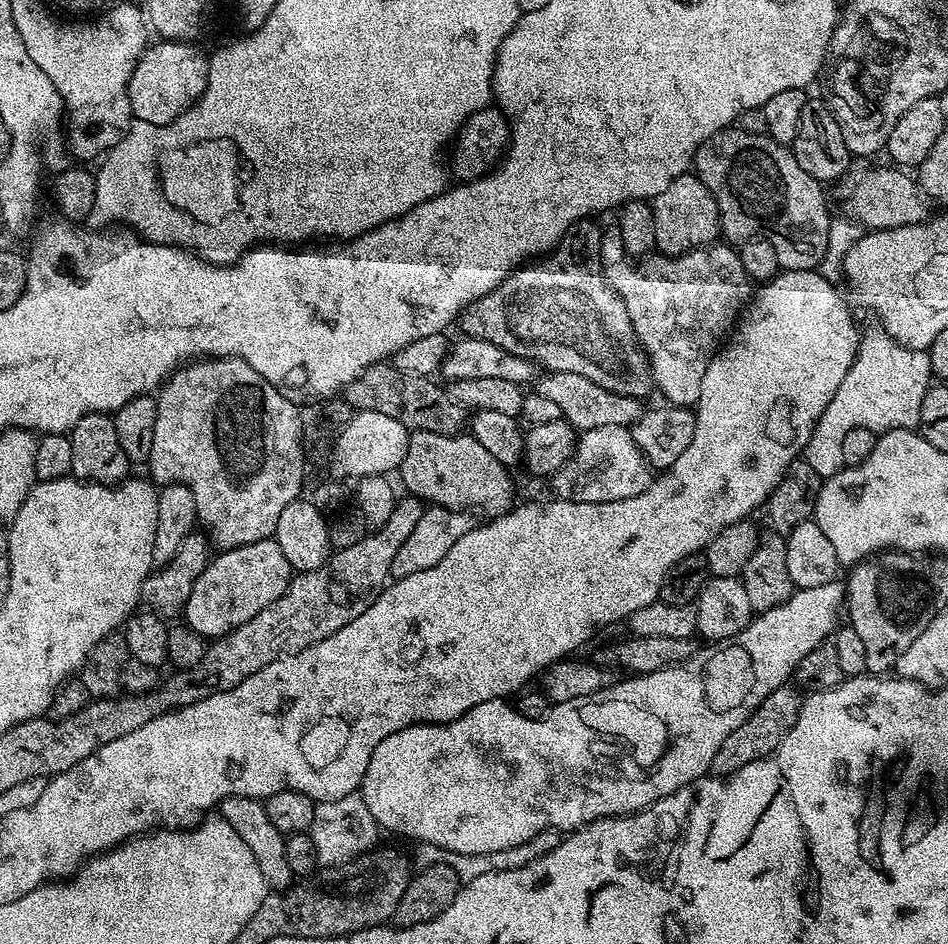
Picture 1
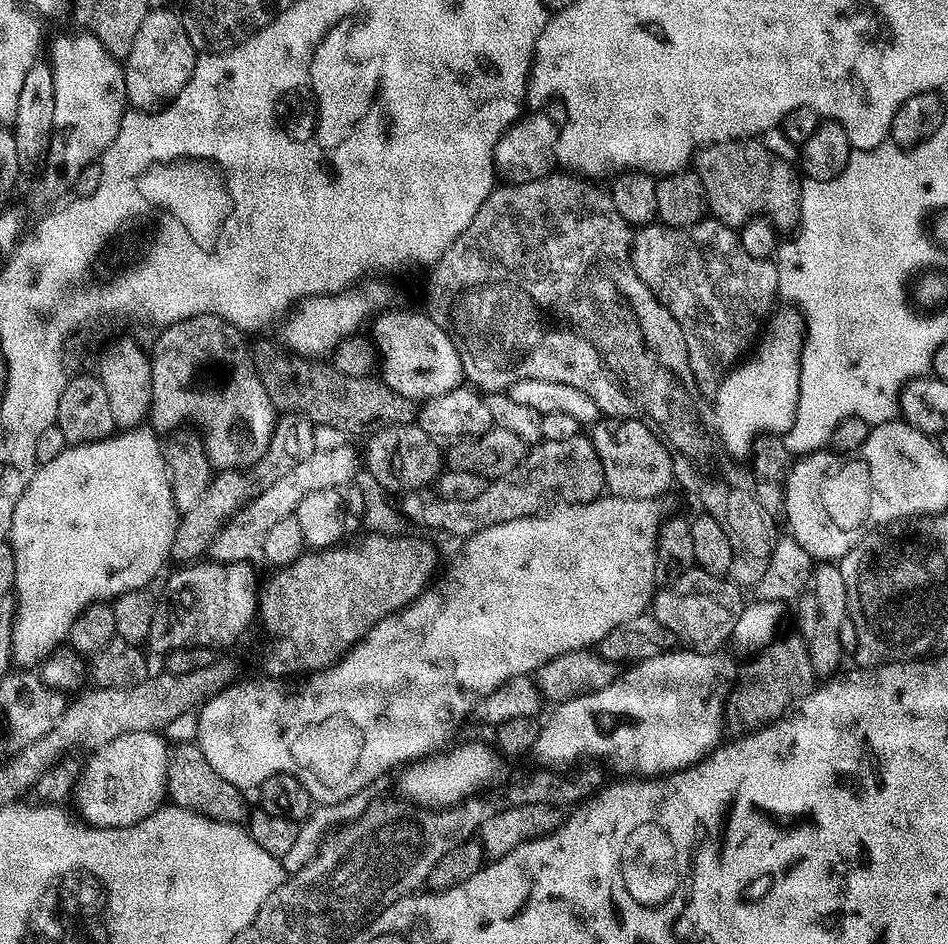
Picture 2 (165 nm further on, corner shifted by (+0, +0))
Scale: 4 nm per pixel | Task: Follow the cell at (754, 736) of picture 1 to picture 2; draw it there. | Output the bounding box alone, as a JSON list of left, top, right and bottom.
[724,634,818,738]

